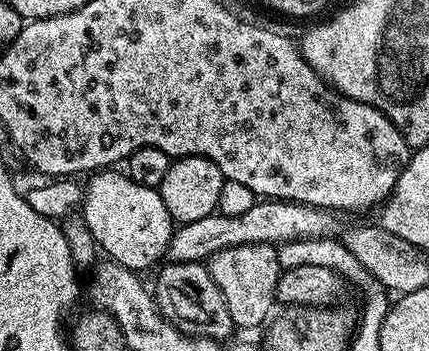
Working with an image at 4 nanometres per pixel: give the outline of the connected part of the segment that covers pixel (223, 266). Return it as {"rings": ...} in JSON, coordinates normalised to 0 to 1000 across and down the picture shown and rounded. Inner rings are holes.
{"rings":[[[552,698],[485,735],[494,795],[503,795],[503,818],[513,818],[522,863],[531,863],[531,897],[541,897],[557,940],[592,937],[632,900],[629,877],[643,869],[643,806],[660,772],[648,724],[650,712],[634,698]]]}

